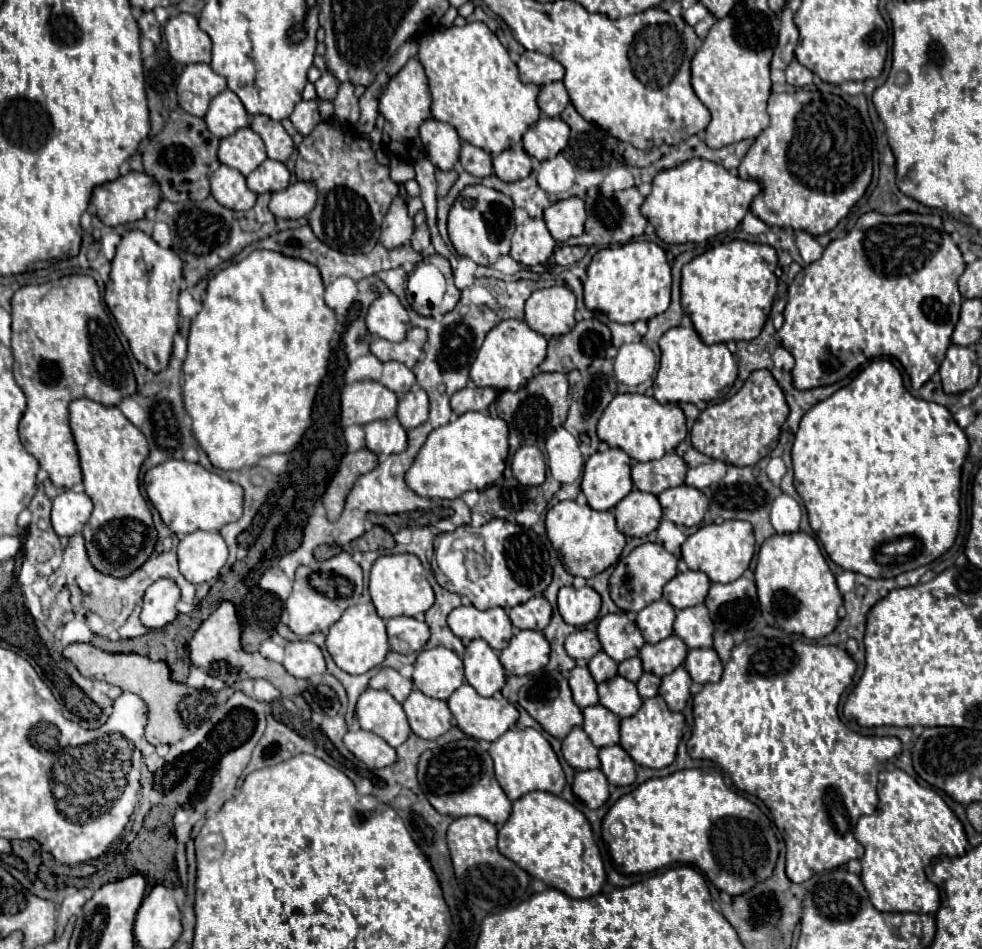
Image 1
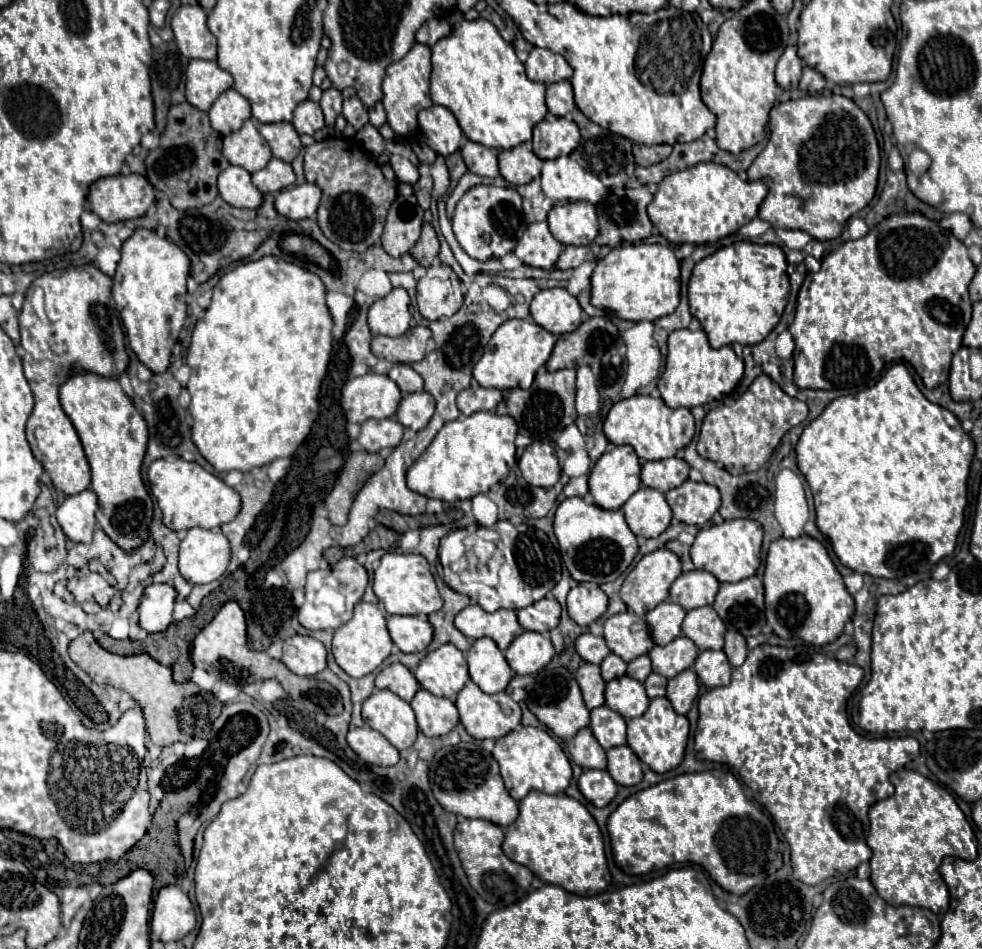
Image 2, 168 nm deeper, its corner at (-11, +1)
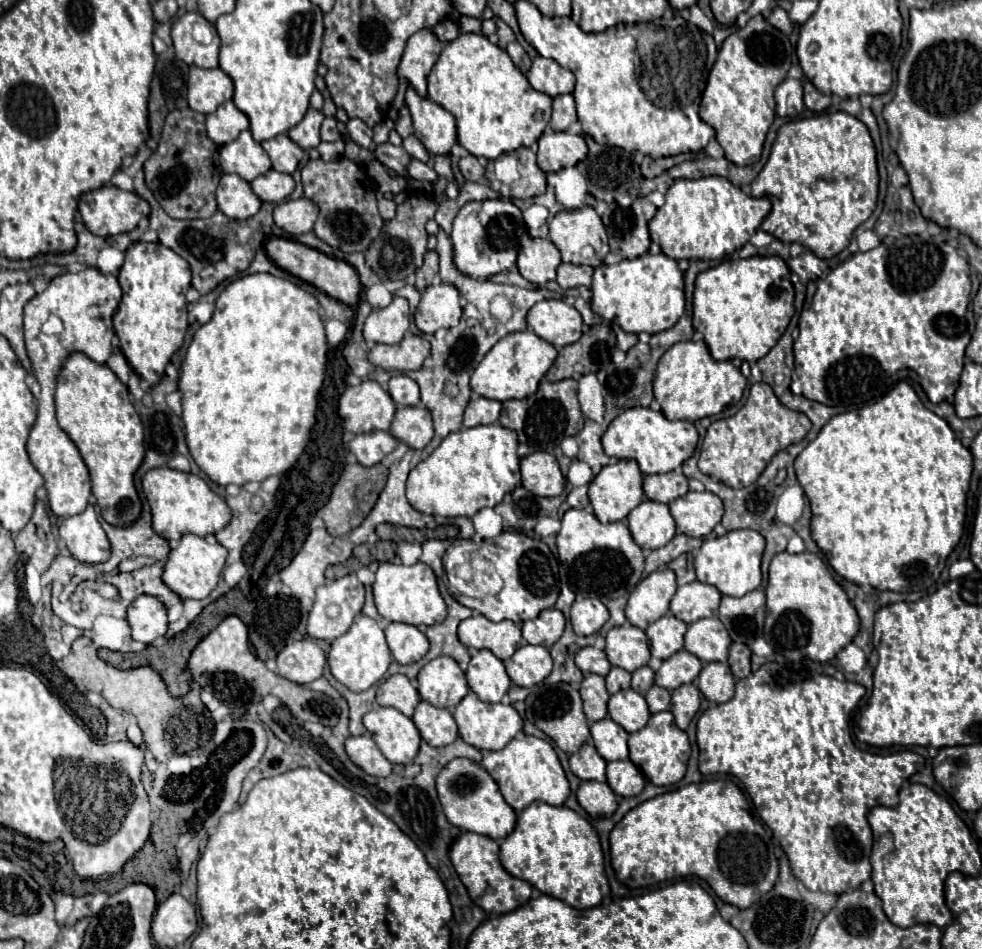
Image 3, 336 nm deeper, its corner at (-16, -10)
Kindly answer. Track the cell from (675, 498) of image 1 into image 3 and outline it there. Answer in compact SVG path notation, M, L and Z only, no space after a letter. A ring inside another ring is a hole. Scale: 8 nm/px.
M688 491L670 503L670 513L676 521L678 533L688 537L706 537L722 519L722 503L710 491Z

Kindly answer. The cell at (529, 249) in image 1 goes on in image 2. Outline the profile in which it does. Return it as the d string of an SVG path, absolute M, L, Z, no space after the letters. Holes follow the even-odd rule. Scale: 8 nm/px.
M535 222L529 224L521 240L517 242L515 254L527 266L549 268L557 262L563 248L565 246L559 240L555 240L555 236L549 232L547 222Z

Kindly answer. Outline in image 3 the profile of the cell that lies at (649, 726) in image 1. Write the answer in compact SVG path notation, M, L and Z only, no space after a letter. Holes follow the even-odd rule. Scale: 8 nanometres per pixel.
M670 711L654 713L644 729L640 729L628 737L628 749L630 749L630 761L636 763L636 767L640 767L640 771L646 775L646 779L658 787L674 785L686 773L686 763L690 757L688 735L674 725Z

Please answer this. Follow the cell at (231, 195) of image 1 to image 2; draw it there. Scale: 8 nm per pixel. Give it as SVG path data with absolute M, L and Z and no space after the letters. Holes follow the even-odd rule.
M229 166L217 180L219 196L235 208L259 208L263 192L251 182L251 174L241 166Z

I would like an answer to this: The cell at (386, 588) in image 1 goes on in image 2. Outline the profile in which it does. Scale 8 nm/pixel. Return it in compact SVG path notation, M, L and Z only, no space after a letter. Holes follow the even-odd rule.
M389 552L381 558L379 568L373 574L373 592L387 610L387 614L431 614L443 606L443 598L437 590L435 578L427 560L421 554L395 554Z

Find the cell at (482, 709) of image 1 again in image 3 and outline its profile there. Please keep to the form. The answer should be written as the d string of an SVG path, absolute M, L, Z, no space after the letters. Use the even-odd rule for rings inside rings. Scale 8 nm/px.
M468 691L468 695L456 705L454 721L458 725L460 737L468 745L474 745L476 749L482 749L482 751L498 751L510 739L514 739L518 731L522 731L522 719L512 705L508 705L508 703L484 703L472 691Z

